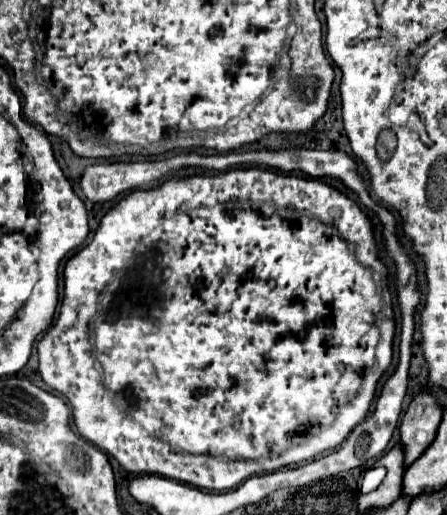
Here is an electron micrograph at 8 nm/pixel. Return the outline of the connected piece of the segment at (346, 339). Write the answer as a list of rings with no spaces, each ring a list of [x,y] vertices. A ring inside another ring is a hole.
[[[241,168],[241,170],[221,172],[215,176],[191,176],[185,180],[171,178],[163,182],[157,190],[133,192],[127,198],[123,198],[115,208],[111,208],[103,216],[91,244],[87,244],[85,248],[81,248],[77,254],[69,258],[69,262],[65,264],[65,294],[63,294],[57,322],[45,332],[45,336],[39,340],[39,346],[37,346],[39,373],[49,388],[61,392],[71,402],[75,426],[81,432],[81,436],[93,442],[95,446],[99,446],[101,450],[109,452],[127,472],[159,474],[159,476],[173,478],[177,482],[185,482],[197,488],[223,492],[229,488],[237,488],[243,480],[259,472],[271,472],[289,464],[305,462],[323,454],[325,450],[339,446],[347,438],[347,434],[361,420],[367,418],[367,410],[375,396],[377,380],[381,376],[365,376],[365,384],[361,384],[361,378],[365,370],[369,374],[369,366],[375,362],[375,346],[379,342],[379,328],[383,322],[381,312],[395,319],[392,296],[387,283],[387,270],[377,258],[377,244],[373,238],[373,226],[369,218],[343,192],[327,186],[321,180],[281,174],[281,172],[263,170],[263,168]],[[97,310],[103,310],[103,318],[95,322],[95,340],[91,342],[89,324],[91,324],[91,318],[97,314]]]

